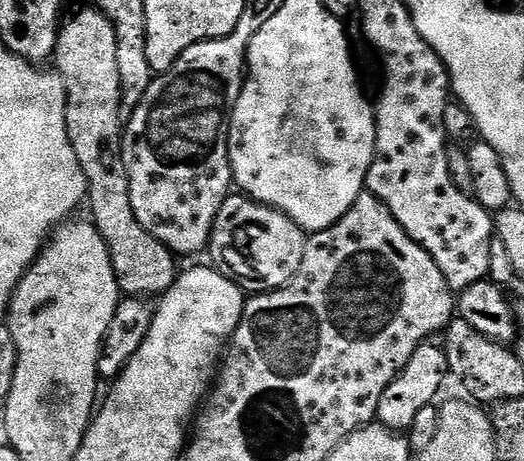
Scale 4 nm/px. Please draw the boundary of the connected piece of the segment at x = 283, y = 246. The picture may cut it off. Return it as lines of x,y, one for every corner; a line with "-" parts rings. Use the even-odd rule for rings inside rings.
246,196
235,197
228,197
219,209
219,215
215,217
215,226
211,230
209,243
209,255
211,254
212,258
210,261
214,269
224,274
229,281
236,282
244,292
279,290
282,286
286,286
301,268
308,235
292,218
285,216
280,210
275,210
271,206
262,206
260,202
255,202

